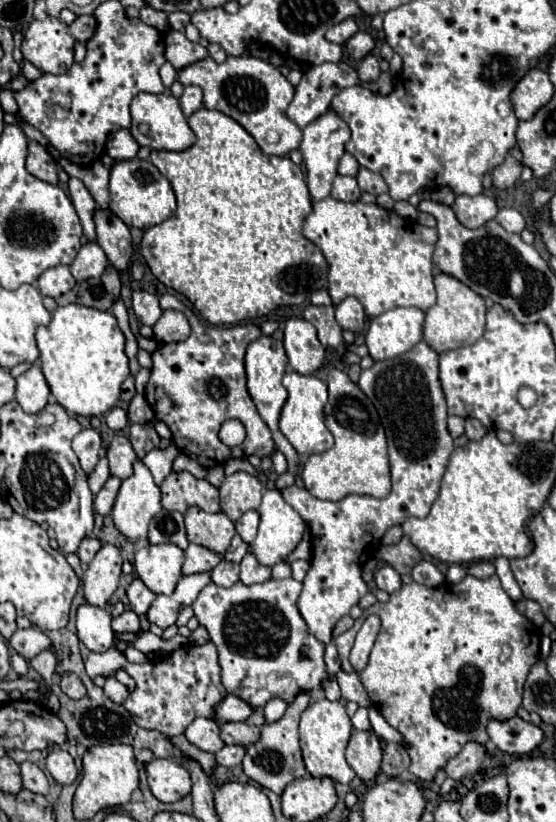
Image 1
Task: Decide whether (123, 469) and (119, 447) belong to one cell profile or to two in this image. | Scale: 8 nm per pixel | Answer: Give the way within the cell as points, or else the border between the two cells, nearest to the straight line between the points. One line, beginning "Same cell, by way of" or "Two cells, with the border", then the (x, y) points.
Same cell, by way of (128, 455)

